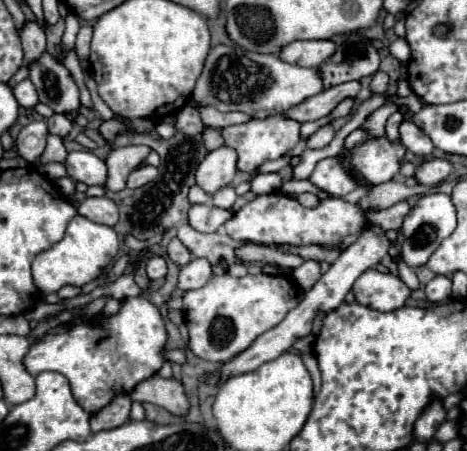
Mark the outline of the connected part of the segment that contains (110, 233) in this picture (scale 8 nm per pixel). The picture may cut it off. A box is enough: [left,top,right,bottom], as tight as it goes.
[33,215,119,295]

